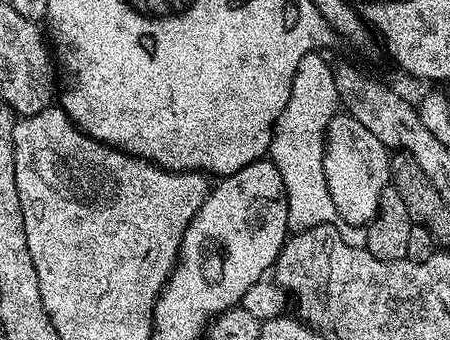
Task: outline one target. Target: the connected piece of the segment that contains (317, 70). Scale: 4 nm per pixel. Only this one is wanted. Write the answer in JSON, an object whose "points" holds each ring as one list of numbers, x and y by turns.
{"points":[[311,51,301,57,297,73,293,73,289,101,285,101,285,109,271,134,269,158,273,165,277,165,277,173,281,173,287,198,287,226,295,233,322,223,340,222,333,197,329,197,329,185,325,185,325,141,329,121,340,110,341,104,335,67,321,56,319,51]]}

